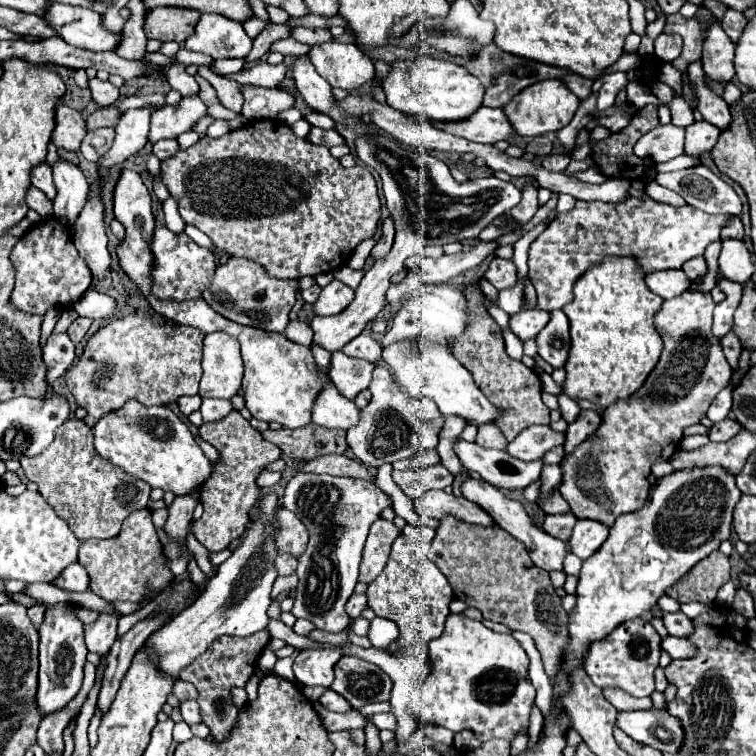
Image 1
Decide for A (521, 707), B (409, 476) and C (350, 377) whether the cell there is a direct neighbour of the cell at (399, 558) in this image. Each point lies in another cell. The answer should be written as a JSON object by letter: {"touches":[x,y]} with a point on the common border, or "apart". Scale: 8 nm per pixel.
{"A":{"touches":[443,628]},"B":"apart","C":"apart"}

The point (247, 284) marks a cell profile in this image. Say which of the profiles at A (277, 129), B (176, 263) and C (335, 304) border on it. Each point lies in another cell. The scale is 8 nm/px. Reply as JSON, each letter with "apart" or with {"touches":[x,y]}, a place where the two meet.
{"A":{"touches":[263,267]},"B":{"touches":[210,281]},"C":"apart"}

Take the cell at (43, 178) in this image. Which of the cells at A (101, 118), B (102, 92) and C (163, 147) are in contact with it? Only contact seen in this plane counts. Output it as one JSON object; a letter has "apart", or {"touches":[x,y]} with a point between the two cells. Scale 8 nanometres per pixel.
{"A":"apart","B":"apart","C":"apart"}

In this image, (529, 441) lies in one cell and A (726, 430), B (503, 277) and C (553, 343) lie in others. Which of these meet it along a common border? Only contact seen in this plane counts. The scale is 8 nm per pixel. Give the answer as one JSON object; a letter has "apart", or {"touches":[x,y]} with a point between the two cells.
{"A":"apart","B":"apart","C":"apart"}

